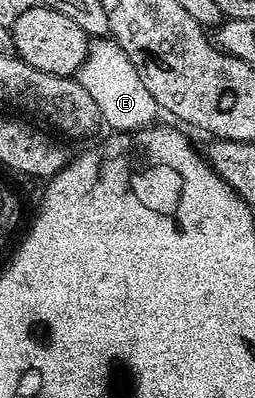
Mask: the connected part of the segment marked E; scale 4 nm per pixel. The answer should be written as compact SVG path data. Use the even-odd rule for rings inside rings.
M100 36L87 45L86 59L76 75L78 82L86 88L100 110L102 122L116 132L137 132L149 127L160 107L156 104L139 72L123 48L111 37Z

